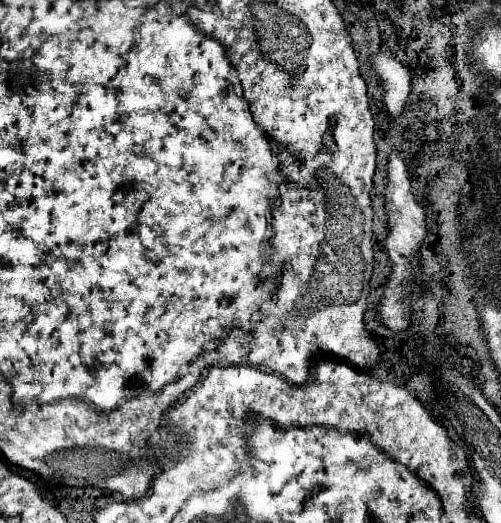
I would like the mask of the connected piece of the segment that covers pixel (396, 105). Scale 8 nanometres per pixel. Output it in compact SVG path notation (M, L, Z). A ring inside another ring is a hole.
M378 53L374 57L374 67L376 67L376 73L382 79L382 85L384 85L386 109L388 109L390 117L398 117L402 113L406 97L410 93L408 69L400 61L390 59L382 53Z

